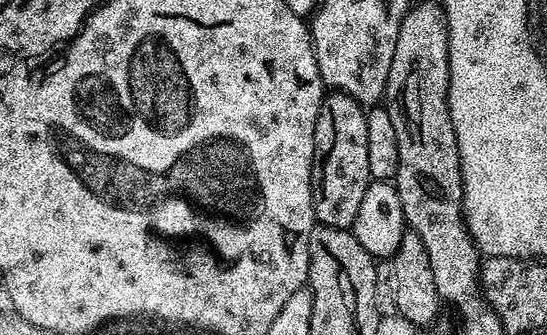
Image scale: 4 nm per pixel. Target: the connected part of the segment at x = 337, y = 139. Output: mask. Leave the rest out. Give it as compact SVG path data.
M330 92L322 99L322 107L320 108L320 116L316 116L316 136L314 137L314 163L312 164L312 172L310 173L310 183L312 184L312 204L314 205L314 217L321 225L331 226L332 228L340 228L341 230L350 230L356 220L356 212L360 212L360 203L364 201L364 192L368 192L372 181L368 172L368 120L366 119L367 111L359 102L352 100L352 96L347 94L339 94Z

